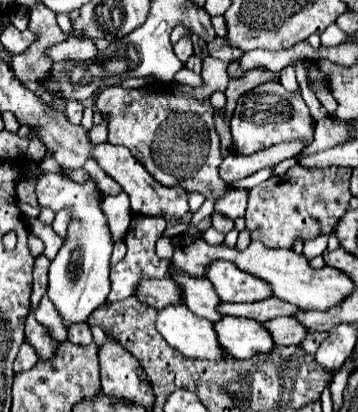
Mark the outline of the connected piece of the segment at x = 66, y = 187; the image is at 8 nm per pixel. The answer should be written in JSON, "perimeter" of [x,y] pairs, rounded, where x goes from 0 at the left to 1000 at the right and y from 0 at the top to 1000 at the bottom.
{"perimeter":[[[159,420],[109,425],[98,444],[98,468],[103,468],[109,498],[137,502],[154,517],[182,502],[204,507],[204,536],[193,546],[193,570],[137,648],[131,716],[159,745],[159,755],[176,765],[182,789],[243,779],[249,760],[293,735],[304,701],[310,701],[304,697],[304,624],[316,609],[316,585],[304,570],[299,532],[277,507],[277,488],[288,468],[271,459],[260,439],[221,449],[209,439],[165,430]]]}

